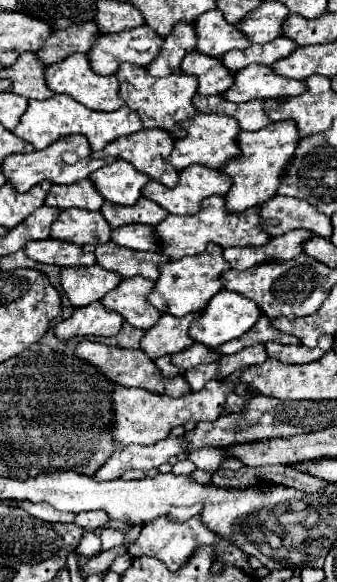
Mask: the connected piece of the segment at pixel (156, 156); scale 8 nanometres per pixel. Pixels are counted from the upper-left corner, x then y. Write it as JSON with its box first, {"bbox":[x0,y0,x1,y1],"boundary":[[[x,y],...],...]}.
{"bbox":[94,129,180,187],"boundary":[[[142,129],[136,135],[120,137],[102,151],[94,153],[94,157],[120,157],[128,163],[132,163],[138,171],[150,175],[152,179],[164,183],[166,187],[176,187],[180,173],[166,163],[166,157],[170,155],[174,147],[174,137],[168,131],[156,129]]]}

